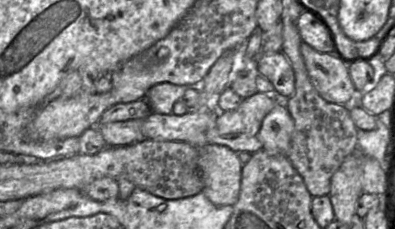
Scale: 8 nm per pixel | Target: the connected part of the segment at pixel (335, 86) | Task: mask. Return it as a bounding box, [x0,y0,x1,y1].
[300,41,362,105]

